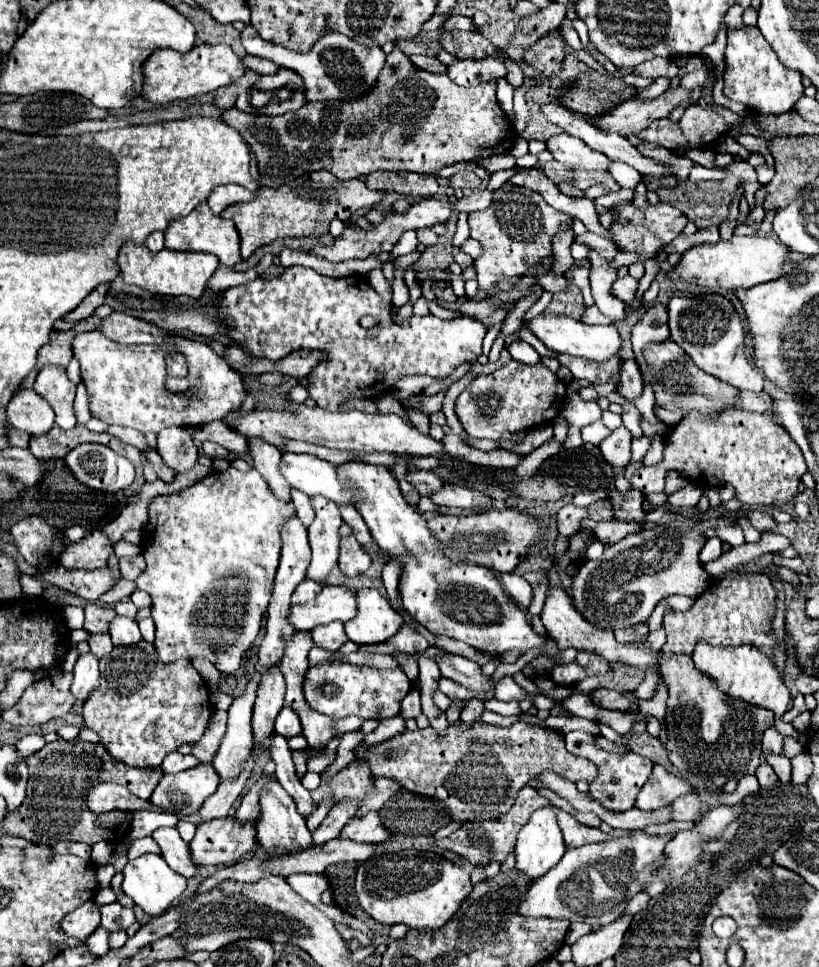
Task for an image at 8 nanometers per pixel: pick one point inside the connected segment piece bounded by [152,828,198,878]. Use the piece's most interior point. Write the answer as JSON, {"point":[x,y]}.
{"point":[175,851]}

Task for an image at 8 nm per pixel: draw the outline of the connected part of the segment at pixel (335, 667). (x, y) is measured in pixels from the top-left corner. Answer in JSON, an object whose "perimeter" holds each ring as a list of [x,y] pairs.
{"perimeter":[[[328,662],[310,668],[304,682],[304,694],[308,704],[314,710],[334,718],[346,718],[346,716],[362,716],[374,720],[394,718],[400,714],[400,702],[410,692],[410,688],[412,684],[400,668],[376,670],[368,666],[354,666],[340,662]]]}

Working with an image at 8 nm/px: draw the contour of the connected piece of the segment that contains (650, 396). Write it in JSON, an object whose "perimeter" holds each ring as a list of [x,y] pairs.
{"perimeter":[[[646,382],[642,395],[633,401],[636,408],[639,409],[641,415],[652,424],[658,422],[658,418],[654,413],[655,396],[652,386]]]}

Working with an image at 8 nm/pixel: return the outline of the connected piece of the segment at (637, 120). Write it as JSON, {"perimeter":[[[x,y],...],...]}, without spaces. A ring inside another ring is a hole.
{"perimeter":[[[678,86],[674,90],[664,92],[656,100],[630,98],[630,100],[614,106],[612,110],[608,110],[602,116],[588,118],[588,122],[594,124],[602,132],[614,132],[624,138],[630,138],[630,136],[636,136],[642,130],[646,130],[652,120],[668,116],[678,104],[686,102],[688,92],[690,90],[684,90]]]}

